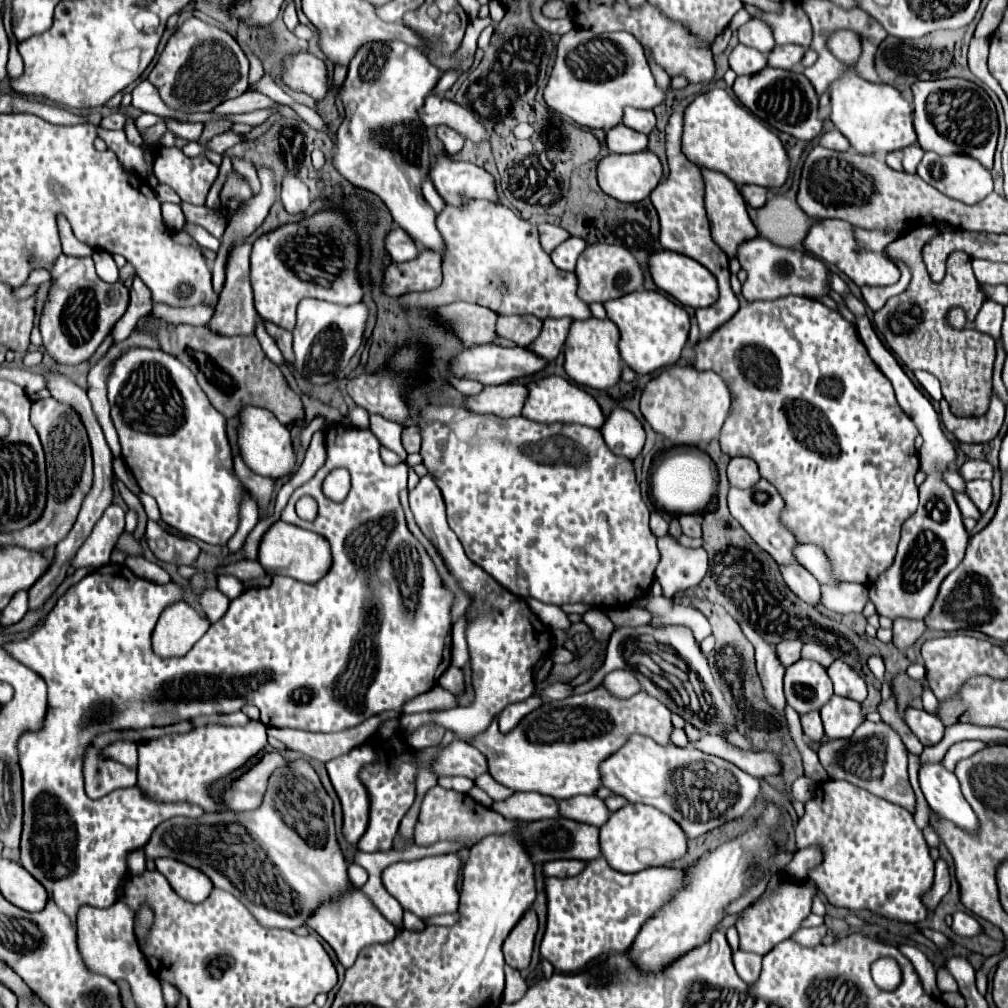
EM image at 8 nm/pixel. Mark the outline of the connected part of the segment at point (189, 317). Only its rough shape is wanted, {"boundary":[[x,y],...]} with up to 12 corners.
{"boundary":[[155,304],[153,316],[173,324],[209,324],[211,304],[173,308]]}

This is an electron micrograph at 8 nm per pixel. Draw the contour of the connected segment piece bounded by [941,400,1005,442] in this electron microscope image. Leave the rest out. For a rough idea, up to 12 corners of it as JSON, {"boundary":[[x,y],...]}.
{"boundary":[[941,400],[941,422],[959,442],[989,442],[1005,414],[989,404],[983,416],[953,416]]}

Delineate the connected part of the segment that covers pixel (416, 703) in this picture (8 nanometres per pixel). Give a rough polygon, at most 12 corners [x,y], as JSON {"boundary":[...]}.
{"boundary":[[435,686],[409,700],[407,714],[451,710],[459,706],[451,692]]}

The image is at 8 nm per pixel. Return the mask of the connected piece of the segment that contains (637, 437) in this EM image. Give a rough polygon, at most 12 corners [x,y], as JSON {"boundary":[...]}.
{"boundary":[[615,408],[601,428],[613,454],[635,460],[643,424]]}

